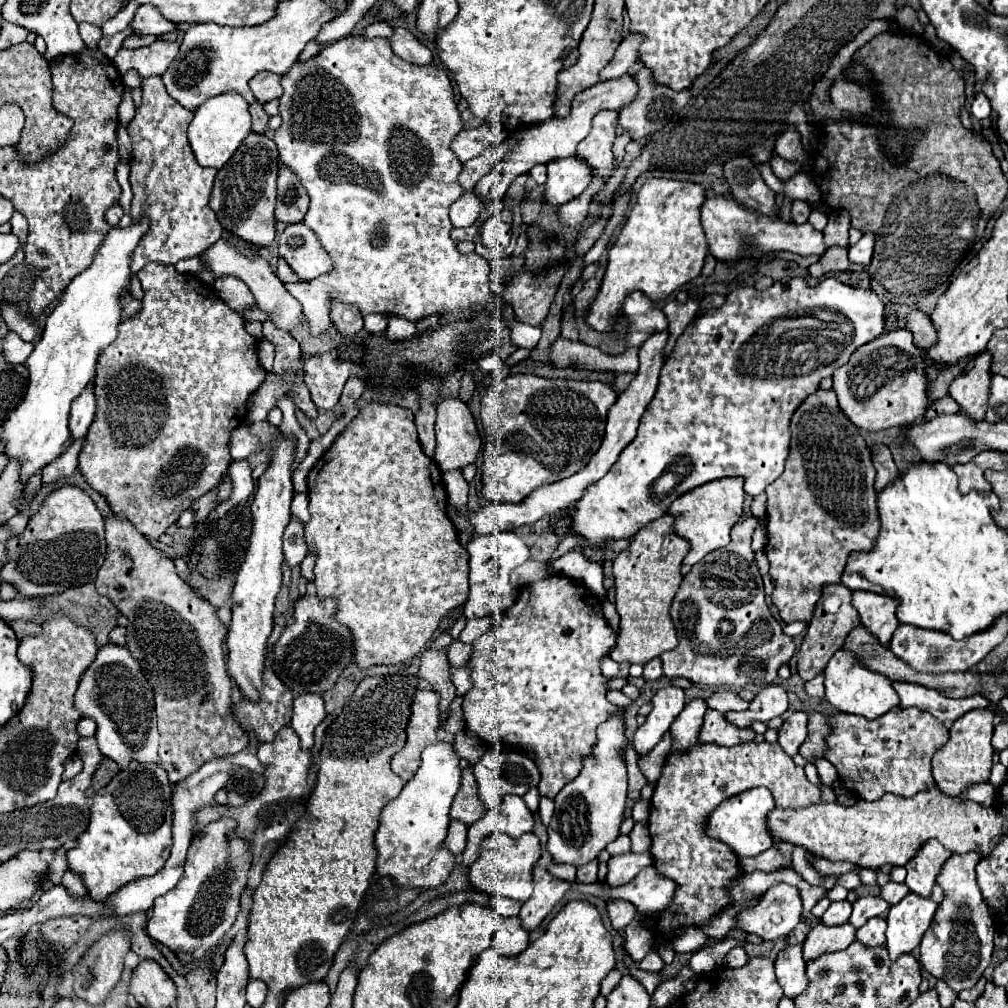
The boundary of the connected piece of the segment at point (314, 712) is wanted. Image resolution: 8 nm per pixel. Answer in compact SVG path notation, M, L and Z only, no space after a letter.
M302 694L294 700L292 714L292 730L300 738L300 748L308 750L314 746L314 728L324 720L324 702L318 694Z

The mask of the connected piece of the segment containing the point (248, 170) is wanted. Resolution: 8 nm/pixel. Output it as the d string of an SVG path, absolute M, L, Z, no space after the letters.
M250 134L244 138L234 156L218 170L212 190L210 208L216 212L224 232L242 238L256 248L272 246L276 238L276 176L278 176L278 150L276 144L264 134Z

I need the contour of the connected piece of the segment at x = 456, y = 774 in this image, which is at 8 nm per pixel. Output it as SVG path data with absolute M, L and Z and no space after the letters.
M436 742L422 750L422 764L414 778L404 784L400 796L390 800L380 814L380 826L374 834L378 876L390 876L402 888L422 890L438 888L448 880L456 856L444 848L444 838L450 824L450 806L460 788L460 772L460 758L450 744Z

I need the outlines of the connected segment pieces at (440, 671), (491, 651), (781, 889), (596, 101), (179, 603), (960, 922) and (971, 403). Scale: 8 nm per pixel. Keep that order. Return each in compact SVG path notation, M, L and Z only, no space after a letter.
M426 650L422 656L422 666L418 672L418 678L430 682L434 690L440 694L440 718L446 720L450 714L450 702L454 700L454 684L450 680L450 664L444 652Z
M548 576L540 582L534 582L534 584L528 584L526 588L522 588L516 604L506 610L504 614L496 616L496 624L490 626L490 630L480 636L476 642L474 642L474 650L472 650L472 658L468 660L468 666L470 666L470 672L472 672L472 684L474 688L464 694L464 704L462 704L462 710L464 710L464 722L466 722L466 728L470 732L474 732L480 740L484 740L486 744L506 744L510 748L516 748L516 750L522 750L526 752L538 766L540 774L542 774L542 780L538 784L538 790L540 790L540 796L546 796L550 800L554 800L554 796L570 782L574 780L574 776L578 776L578 772L582 770L582 760L592 752L594 744L598 742L596 738L596 728L598 724L606 722L610 716L614 716L614 712L620 712L618 706L610 704L606 700L606 692L608 692L608 678L602 676L602 670L600 670L600 660L604 654L608 654L616 644L616 632L614 628L610 628L610 624L606 624L606 618L602 616L602 604L600 600L596 600L596 596L582 588L582 586L576 586L570 578L566 576Z
M778 884L764 892L758 906L738 916L738 928L742 932L754 932L764 940L786 938L802 918L800 890L788 884Z
M624 74L622 78L594 84L590 88L582 90L578 96L574 96L572 106L570 106L570 114L566 118L554 116L550 120L544 120L542 124L530 124L526 128L512 130L510 138L516 140L514 148L510 148L510 152L506 152L506 156L502 160L498 160L498 164L494 164L494 168L486 176L482 176L482 180L478 180L478 184L474 186L474 194L482 202L500 200L500 198L504 198L504 194L506 194L508 186L514 182L514 178L528 174L530 168L534 168L536 164L548 164L552 160L574 156L576 146L588 136L588 132L592 128L594 114L602 112L602 110L618 110L620 106L628 104L636 96L636 90L638 88L636 88L634 78Z
M114 514L106 518L106 560L98 570L96 590L118 606L120 614L128 618L128 650L140 662L142 672L156 694L156 716L160 732L160 760L168 772L170 782L180 782L190 772L200 768L206 760L236 754L248 746L248 734L240 728L232 716L232 682L226 672L222 642L226 638L226 626L216 614L216 608L204 598L196 596L192 588L176 574L174 562L154 548L130 522Z
M968 852L964 856L954 854L944 864L938 876L938 884L942 886L946 896L940 904L934 924L928 928L918 948L918 960L922 968L934 978L944 980L954 992L968 990L980 980L986 966L990 964L994 948L992 938L996 926L976 882L976 864L978 864L976 852Z
M980 352L968 360L964 370L950 384L950 396L972 420L984 420L990 394L990 352Z

